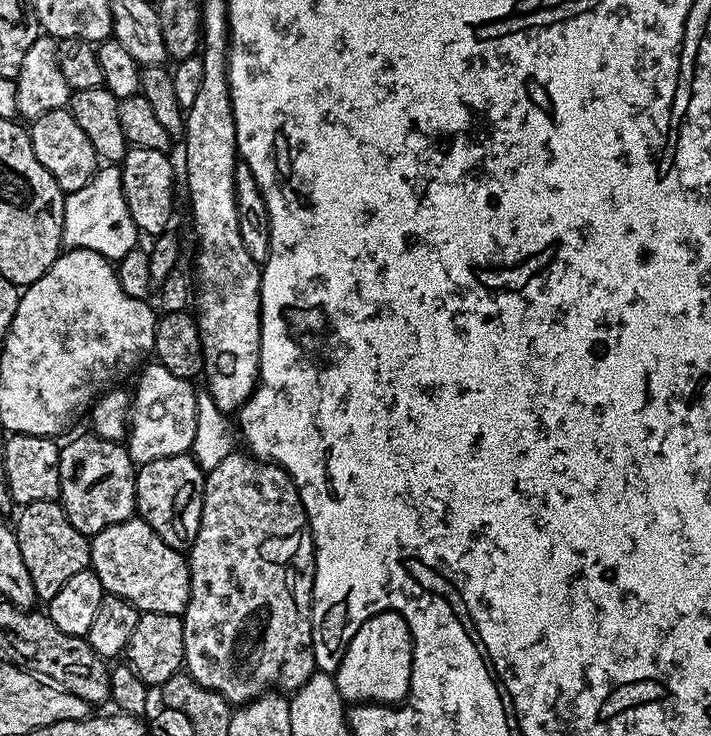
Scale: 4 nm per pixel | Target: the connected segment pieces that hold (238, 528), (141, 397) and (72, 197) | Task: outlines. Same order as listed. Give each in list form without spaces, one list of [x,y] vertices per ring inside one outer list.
[[[233,450],[228,457],[218,463],[216,469],[208,470],[204,477],[202,522],[198,526],[198,534],[194,538],[192,547],[186,552],[190,570],[190,598],[186,610],[182,613],[184,668],[201,686],[211,692],[222,694],[222,698],[226,698],[233,706],[243,706],[275,688],[298,689],[312,677],[313,672],[317,671],[312,649],[312,587],[316,577],[316,554],[312,547],[312,527],[308,524],[308,515],[300,501],[296,484],[285,468],[280,468],[277,464],[266,460],[257,460],[255,456],[241,452]]]
[[[155,362],[139,373],[136,396],[130,400],[130,435],[126,447],[133,464],[139,466],[158,458],[183,456],[194,442],[196,420],[196,388],[191,383]]]
[[[100,166],[82,186],[82,190],[67,193],[64,198],[64,243],[65,249],[81,248],[94,250],[107,260],[118,262],[128,251],[137,247],[138,229],[122,190],[122,174],[119,167]]]

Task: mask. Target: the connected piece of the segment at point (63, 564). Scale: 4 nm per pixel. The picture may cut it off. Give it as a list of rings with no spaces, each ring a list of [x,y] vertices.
[[[57,501],[30,502],[23,505],[19,512],[20,517],[14,520],[14,531],[18,550],[22,550],[22,562],[26,562],[26,570],[30,570],[37,597],[49,602],[74,574],[89,567],[92,546],[89,537],[70,526],[63,504]]]

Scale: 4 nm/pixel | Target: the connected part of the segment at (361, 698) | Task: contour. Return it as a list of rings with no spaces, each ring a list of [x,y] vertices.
[[[384,611],[372,615],[358,628],[332,677],[345,703],[396,706],[407,699],[412,668],[413,644],[408,623],[397,612]]]

